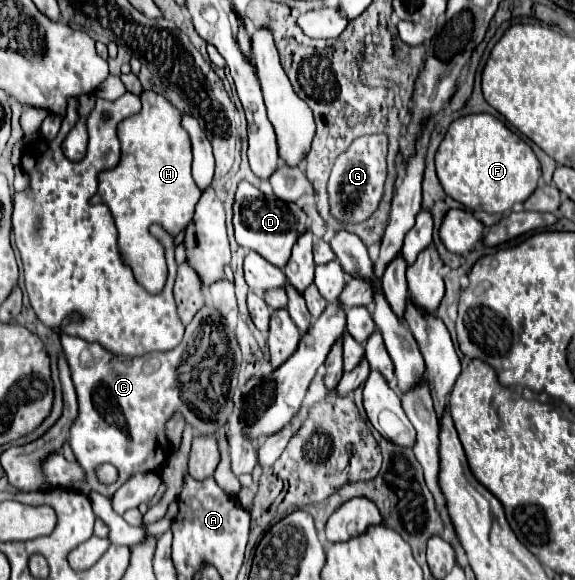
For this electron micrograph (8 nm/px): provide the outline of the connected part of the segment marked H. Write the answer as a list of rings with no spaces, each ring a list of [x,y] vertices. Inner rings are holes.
[[[143,90],[139,98],[141,110],[135,116],[125,118],[117,130],[121,142],[119,164],[111,170],[99,172],[98,190],[91,198],[91,204],[101,202],[109,206],[119,230],[119,254],[127,254],[127,266],[131,270],[133,266],[139,266],[139,270],[145,270],[143,276],[161,276],[149,270],[151,266],[161,272],[161,262],[163,278],[153,282],[153,288],[155,284],[161,288],[167,276],[163,246],[149,234],[149,226],[155,222],[155,214],[159,214],[159,226],[163,226],[171,236],[177,236],[193,218],[201,190],[191,176],[191,142],[187,132],[181,128],[179,110],[163,94],[151,90]],[[143,256],[155,260],[139,260]],[[149,262],[155,262],[157,266]]]

